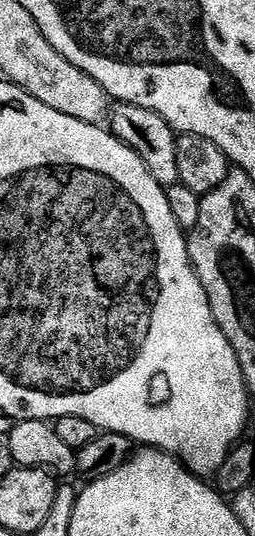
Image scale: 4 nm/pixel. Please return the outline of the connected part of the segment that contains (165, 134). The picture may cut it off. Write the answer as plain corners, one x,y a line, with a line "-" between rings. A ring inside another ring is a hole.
129,102
117,105
111,111
111,120
110,129
112,133
139,152
144,158
145,164
151,168
157,180
160,181
160,185
167,188
170,208
174,212
176,219
179,220
180,225
185,228
195,226
200,215
201,195
195,194
193,190
186,188
182,184
177,184
180,182
177,131
173,130
172,125
162,116
158,116
158,112
154,112
150,108
142,108
138,104
130,104
-
174,184
176,186
172,186

